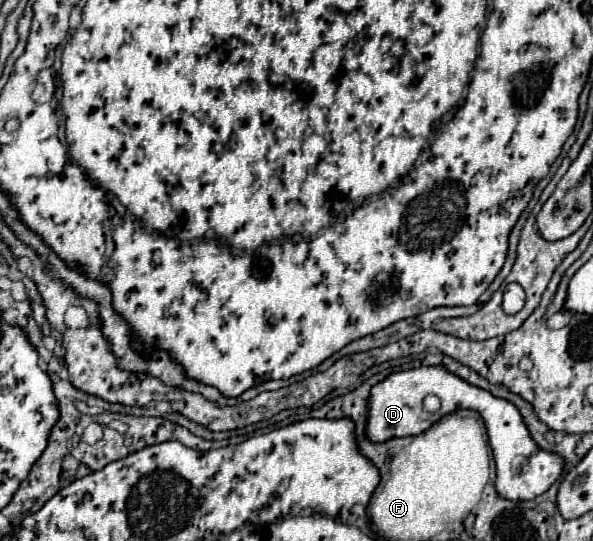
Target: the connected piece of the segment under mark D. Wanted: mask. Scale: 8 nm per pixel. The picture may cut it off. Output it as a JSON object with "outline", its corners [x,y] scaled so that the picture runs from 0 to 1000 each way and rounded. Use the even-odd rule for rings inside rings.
{"outline":[[[703,678],[686,682],[673,689],[659,689],[642,708],[629,712],[622,734],[619,734],[619,786],[616,804],[629,819],[646,819],[663,808],[686,808],[703,804],[723,793],[734,778],[740,778],[747,767],[764,763],[767,756],[798,756],[804,760],[821,789],[825,800],[825,823],[831,830],[835,860],[838,860],[838,885],[835,904],[845,919],[862,926],[889,926],[902,922],[906,915],[919,911],[933,889],[946,878],[946,845],[936,837],[922,837],[909,830],[909,823],[895,811],[875,756],[852,741],[831,734],[825,723],[815,723],[808,715],[798,715],[774,701],[771,693],[757,689],[750,678]],[[720,730],[737,730],[744,738],[744,756],[734,763],[720,763],[713,756],[713,738]]]}

